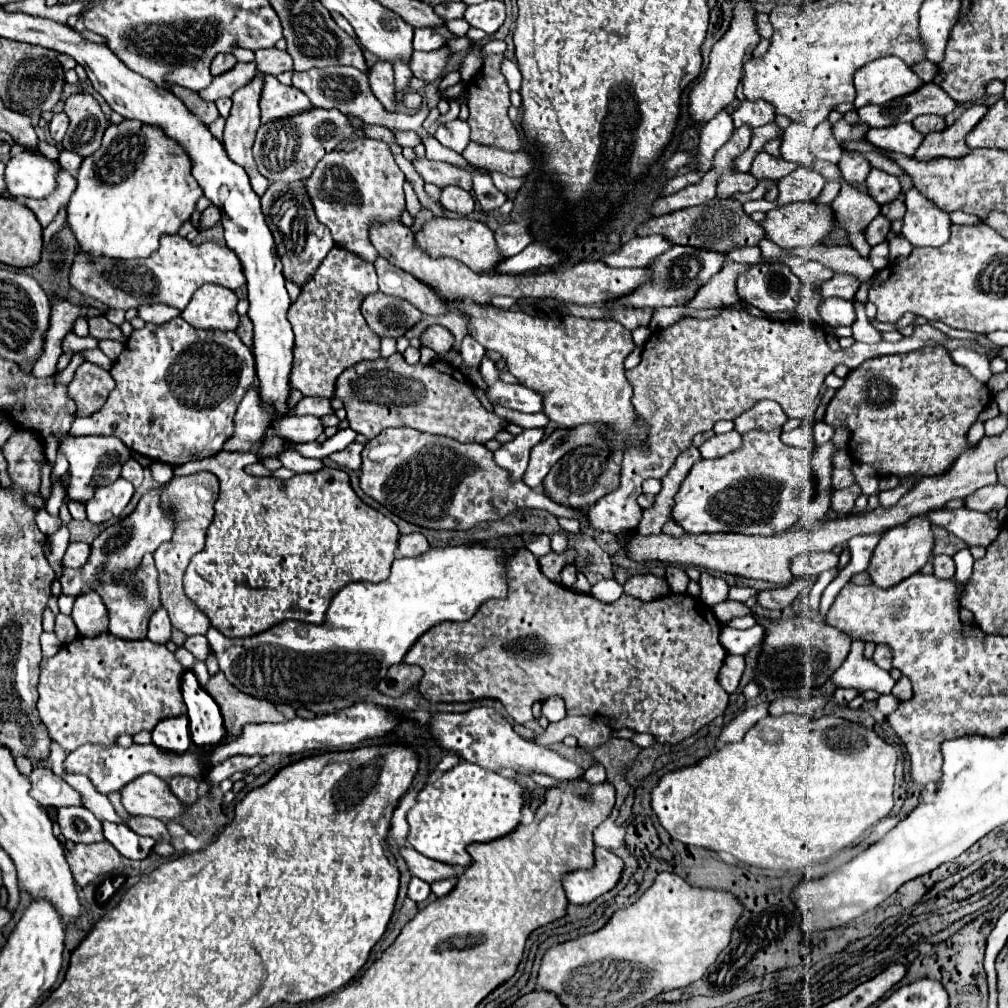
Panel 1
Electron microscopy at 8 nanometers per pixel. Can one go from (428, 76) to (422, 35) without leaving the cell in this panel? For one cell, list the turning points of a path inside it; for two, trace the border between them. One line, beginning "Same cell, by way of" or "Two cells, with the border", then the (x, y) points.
Two cells, with the border (414, 51), (437, 51), (439, 48), (442, 48), (444, 47), (444, 45), (447, 45)

